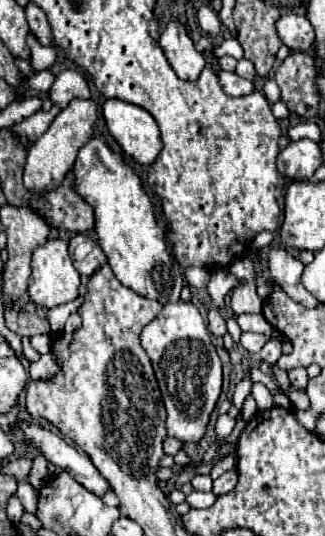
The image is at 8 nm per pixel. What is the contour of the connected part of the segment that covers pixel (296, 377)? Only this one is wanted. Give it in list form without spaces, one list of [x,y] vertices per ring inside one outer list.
[[[292,368],[292,370],[288,370],[288,376],[290,376],[292,388],[296,388],[296,390],[304,390],[306,388],[306,384],[308,384],[306,368]]]

